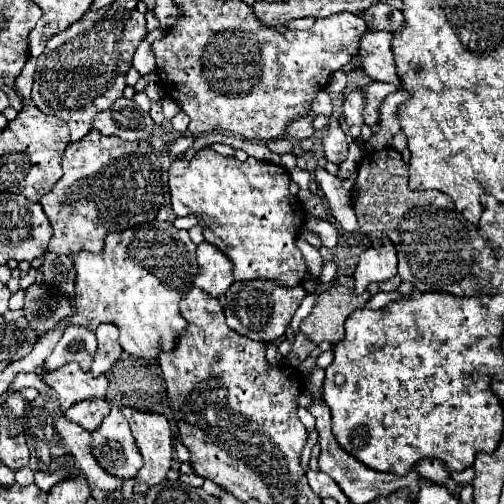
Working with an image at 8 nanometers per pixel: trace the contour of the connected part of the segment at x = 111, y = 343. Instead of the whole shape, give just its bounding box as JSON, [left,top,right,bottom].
[92,324,122,374]

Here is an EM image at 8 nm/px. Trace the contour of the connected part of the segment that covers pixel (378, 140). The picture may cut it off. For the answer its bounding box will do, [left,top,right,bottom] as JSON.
[366,90,408,152]

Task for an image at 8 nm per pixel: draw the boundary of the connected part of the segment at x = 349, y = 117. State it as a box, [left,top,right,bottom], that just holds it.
[344,88,364,140]

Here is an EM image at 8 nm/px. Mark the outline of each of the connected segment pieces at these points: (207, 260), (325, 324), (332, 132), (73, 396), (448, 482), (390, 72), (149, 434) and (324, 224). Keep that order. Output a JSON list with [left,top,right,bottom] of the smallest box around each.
[[194,242,234,298],[300,276,370,346],[324,118,348,164],[36,362,108,412],[416,458,456,492],[346,30,400,86],[120,406,172,496],[304,214,338,248]]

